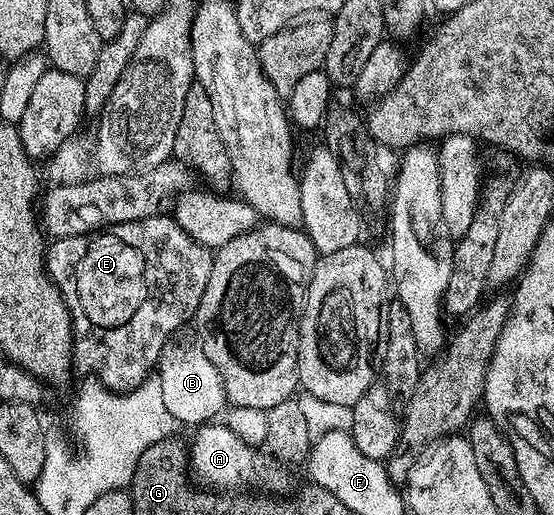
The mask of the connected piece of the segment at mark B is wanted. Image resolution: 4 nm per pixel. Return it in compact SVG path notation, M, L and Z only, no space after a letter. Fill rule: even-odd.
M182 337L171 338L169 343L164 345L162 356L158 359L156 368L156 377L160 381L160 390L164 393L164 406L168 408L168 413L172 413L175 424L194 423L193 425L206 425L223 414L227 410L228 400L226 390L222 384L220 373L212 361L204 353L201 342L190 339L178 339Z

